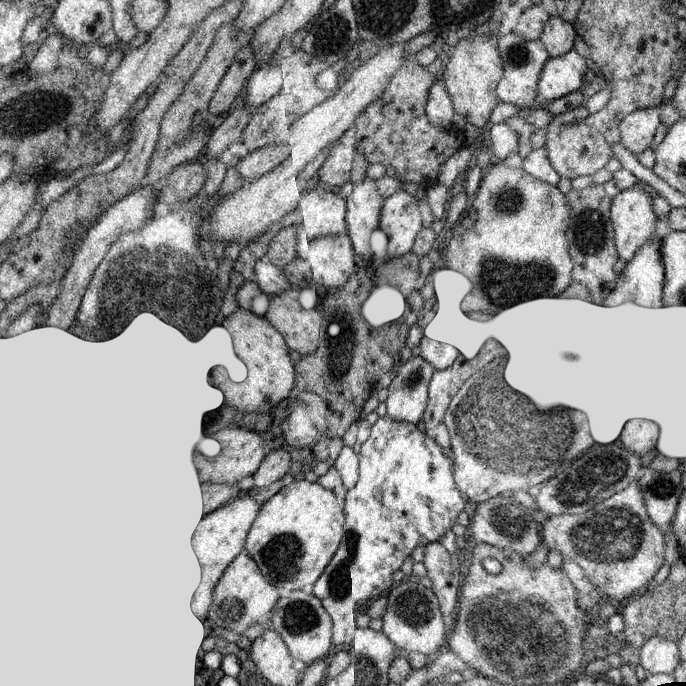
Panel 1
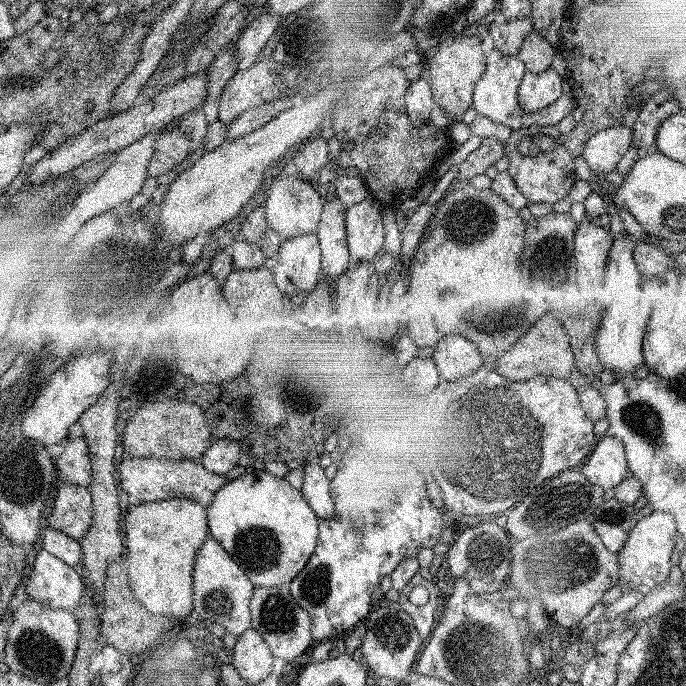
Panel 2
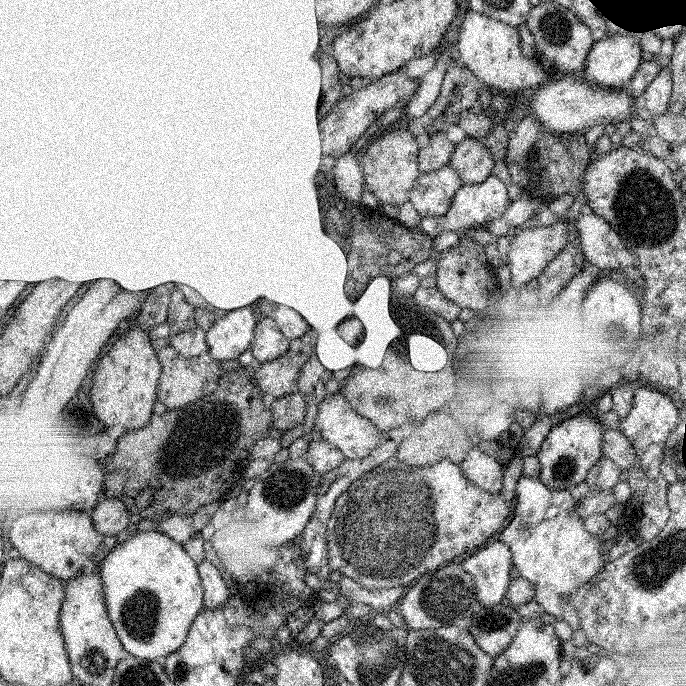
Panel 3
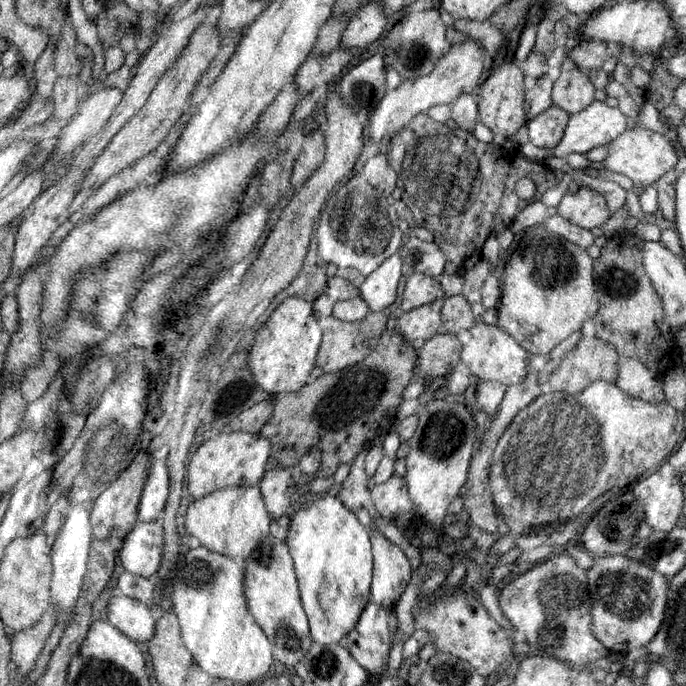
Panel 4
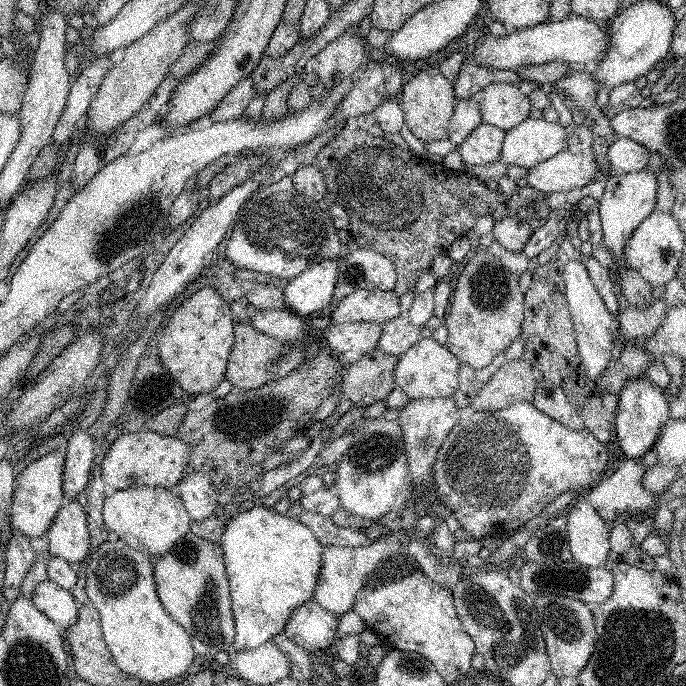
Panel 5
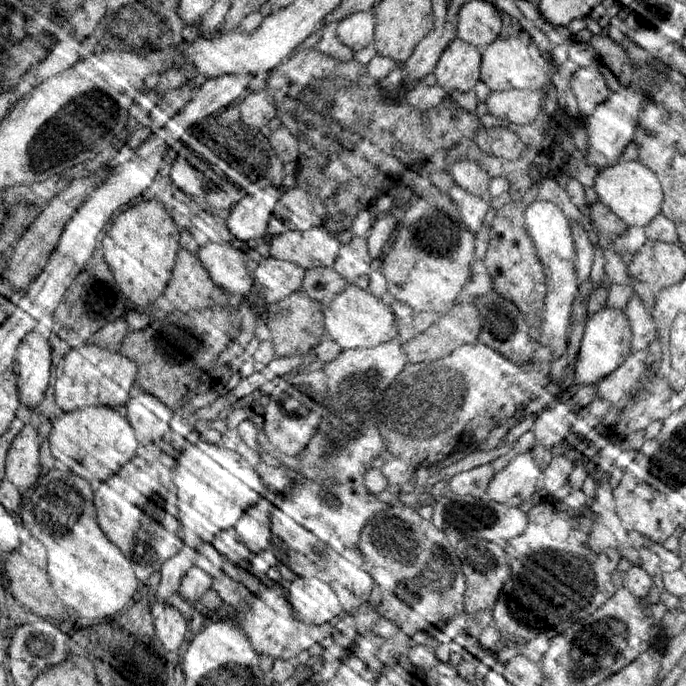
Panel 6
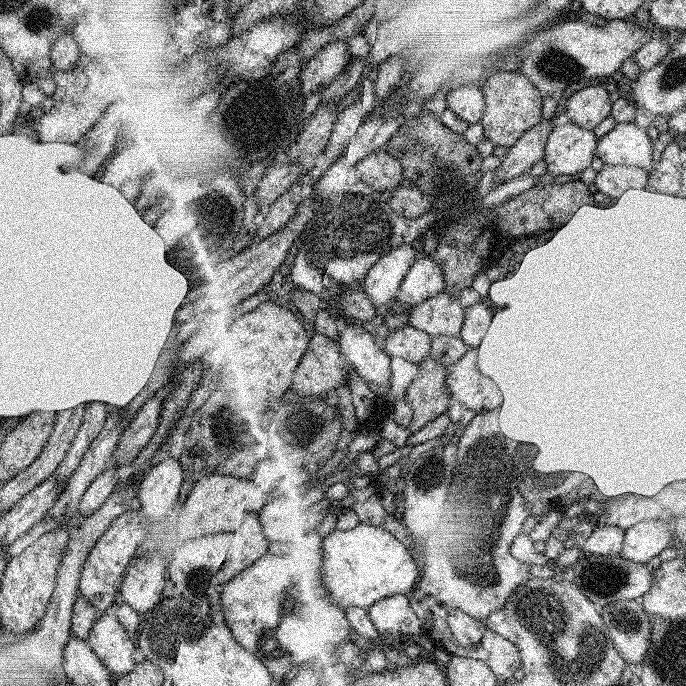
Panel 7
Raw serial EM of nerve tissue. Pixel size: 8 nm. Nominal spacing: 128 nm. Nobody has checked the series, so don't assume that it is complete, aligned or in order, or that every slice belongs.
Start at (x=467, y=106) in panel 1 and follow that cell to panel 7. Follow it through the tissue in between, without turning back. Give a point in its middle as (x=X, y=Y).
(x=513, y=103)

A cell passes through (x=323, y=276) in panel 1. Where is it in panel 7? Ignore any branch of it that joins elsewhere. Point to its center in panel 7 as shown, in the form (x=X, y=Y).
(x=381, y=285)

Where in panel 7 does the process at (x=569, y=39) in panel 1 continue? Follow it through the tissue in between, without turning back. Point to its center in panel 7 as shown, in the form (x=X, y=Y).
(x=590, y=107)

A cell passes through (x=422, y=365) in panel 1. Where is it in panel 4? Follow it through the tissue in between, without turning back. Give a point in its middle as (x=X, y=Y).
(x=438, y=455)

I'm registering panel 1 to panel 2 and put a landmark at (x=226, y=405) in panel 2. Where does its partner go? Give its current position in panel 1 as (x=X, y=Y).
(x=278, y=424)

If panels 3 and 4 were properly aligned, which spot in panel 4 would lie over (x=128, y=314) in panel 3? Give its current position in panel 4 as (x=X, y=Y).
(x=286, y=293)

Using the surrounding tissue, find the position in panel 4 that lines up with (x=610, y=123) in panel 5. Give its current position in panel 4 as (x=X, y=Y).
(x=667, y=104)

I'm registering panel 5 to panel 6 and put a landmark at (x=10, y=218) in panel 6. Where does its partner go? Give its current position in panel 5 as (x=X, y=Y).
(x=65, y=320)

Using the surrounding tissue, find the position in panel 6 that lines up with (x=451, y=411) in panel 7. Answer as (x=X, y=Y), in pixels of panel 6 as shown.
(x=317, y=347)

